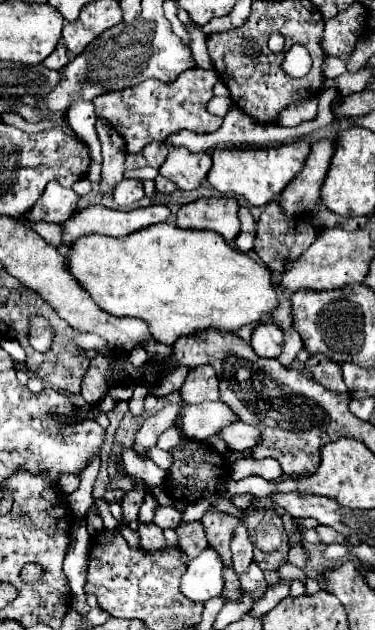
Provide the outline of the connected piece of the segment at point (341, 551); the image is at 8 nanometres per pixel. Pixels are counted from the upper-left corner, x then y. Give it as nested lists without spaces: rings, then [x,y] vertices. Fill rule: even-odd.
[[[333,544],[333,546],[325,546],[323,550],[323,556],[325,560],[339,560],[347,554],[347,548],[345,546],[339,546],[339,544]]]

